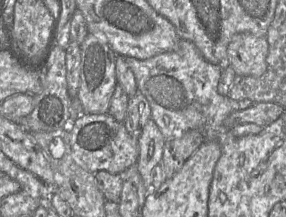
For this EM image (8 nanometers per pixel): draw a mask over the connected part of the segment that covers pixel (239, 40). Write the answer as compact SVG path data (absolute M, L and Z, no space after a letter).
M236 34L227 47L226 63L236 75L261 76L266 72L268 42L266 36Z

